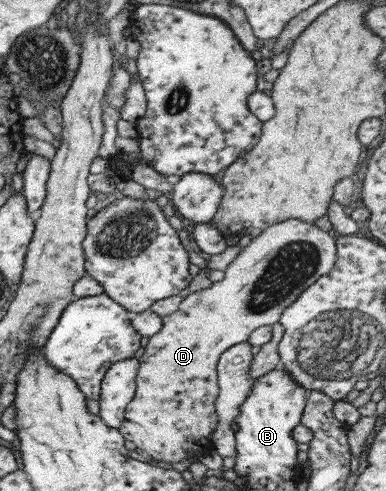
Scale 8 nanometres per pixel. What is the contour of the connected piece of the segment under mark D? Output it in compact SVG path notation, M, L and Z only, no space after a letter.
M292 218L276 222L273 226L265 228L259 235L251 239L244 248L239 251L239 254L227 265L224 270L224 277L217 282L212 283L207 288L202 288L195 292L189 293L182 300L175 312L168 314L167 317L160 317L161 328L152 336L148 337L147 344L144 346L144 352L138 359L138 369L134 381L136 389L131 400L127 403L123 413L123 422L118 426L118 431L125 441L132 442L136 448L141 449L155 461L163 461L166 463L179 462L183 458L197 457L213 451L211 447L211 433L218 425L218 418L214 411L214 400L218 395L218 386L216 383L216 362L218 356L230 346L245 343L246 338L252 330L259 326L272 326L278 322L281 311L285 310L295 298L303 292L311 283L315 282L316 278L323 274L327 274L331 267L335 264L336 259L336 244L333 240L333 235L329 232L319 230L313 223L306 223L302 220Z

